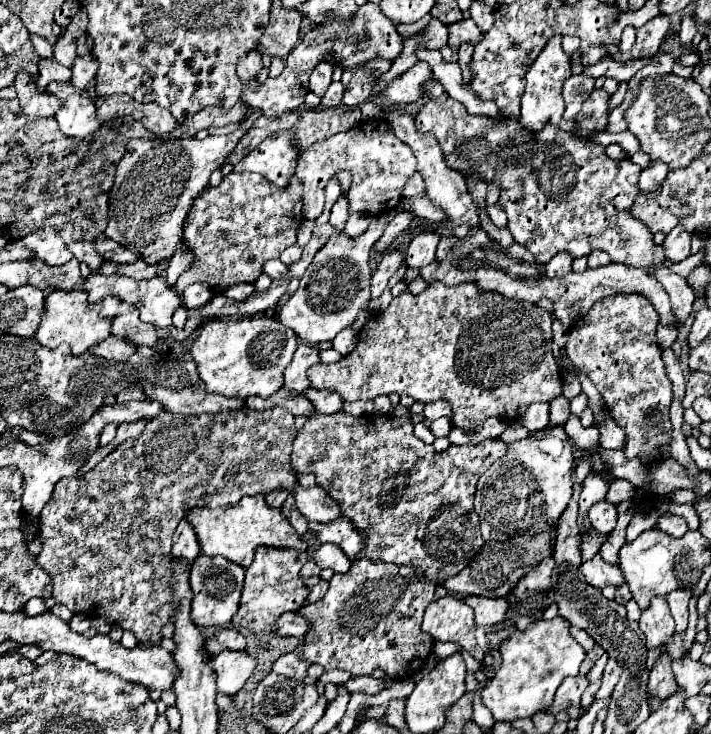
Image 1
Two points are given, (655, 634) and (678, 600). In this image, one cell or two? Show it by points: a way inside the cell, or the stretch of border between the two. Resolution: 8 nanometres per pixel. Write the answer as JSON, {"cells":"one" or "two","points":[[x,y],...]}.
{"cells":"two","points":[[666,597],[672,616],[675,620],[676,633]]}

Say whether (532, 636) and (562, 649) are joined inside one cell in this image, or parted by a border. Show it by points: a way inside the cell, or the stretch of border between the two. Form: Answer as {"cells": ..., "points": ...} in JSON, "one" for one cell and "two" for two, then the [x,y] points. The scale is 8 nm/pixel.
{"cells":"one","points":[[546,643]]}

